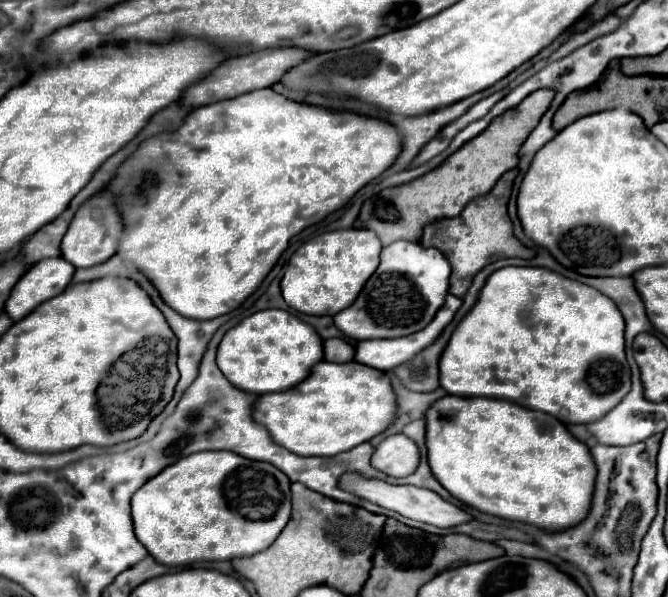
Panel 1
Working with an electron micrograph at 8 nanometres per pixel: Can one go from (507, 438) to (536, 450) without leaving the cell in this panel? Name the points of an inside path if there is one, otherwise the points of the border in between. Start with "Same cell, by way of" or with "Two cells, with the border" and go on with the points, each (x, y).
Same cell, by way of (524, 444)

